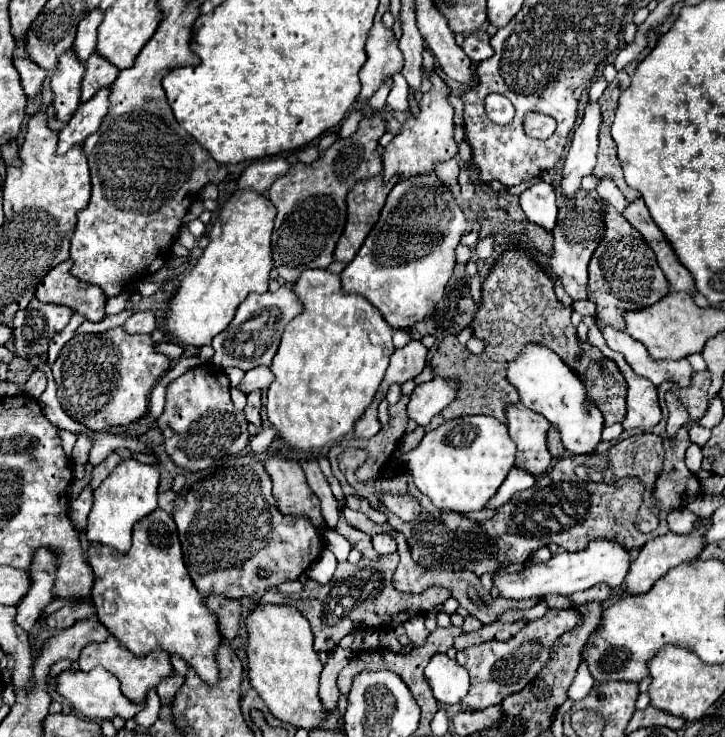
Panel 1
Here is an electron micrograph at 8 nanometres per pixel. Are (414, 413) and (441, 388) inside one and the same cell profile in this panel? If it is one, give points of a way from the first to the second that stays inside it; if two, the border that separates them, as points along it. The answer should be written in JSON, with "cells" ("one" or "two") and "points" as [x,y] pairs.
{"cells":"one","points":[[419,415]]}

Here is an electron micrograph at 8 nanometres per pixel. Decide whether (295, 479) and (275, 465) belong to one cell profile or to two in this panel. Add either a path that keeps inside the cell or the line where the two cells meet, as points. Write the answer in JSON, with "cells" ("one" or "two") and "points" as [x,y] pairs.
{"cells":"one","points":[[285,467]]}

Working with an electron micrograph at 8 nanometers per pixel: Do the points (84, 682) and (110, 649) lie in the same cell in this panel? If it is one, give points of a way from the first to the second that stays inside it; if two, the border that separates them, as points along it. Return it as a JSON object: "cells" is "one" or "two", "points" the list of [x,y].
{"cells":"two","points":[[81,669],[88,673],[94,667],[102,666],[106,671],[109,671],[114,677],[118,678],[122,695],[133,704],[137,704]]}

